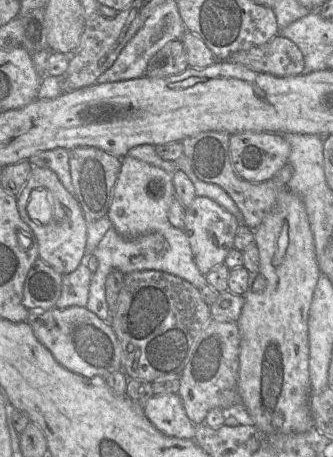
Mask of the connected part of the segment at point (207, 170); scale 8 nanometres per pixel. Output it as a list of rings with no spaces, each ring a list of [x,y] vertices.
[[[206,131],[196,136],[186,138],[181,143],[183,145],[183,154],[188,158],[195,175],[204,182],[220,186],[225,190],[237,205],[243,216],[243,224],[252,230],[258,228],[264,217],[272,209],[276,199],[282,189],[286,186],[278,186],[272,180],[261,183],[253,183],[242,179],[235,171],[230,153],[229,153],[230,134],[218,131]]]

